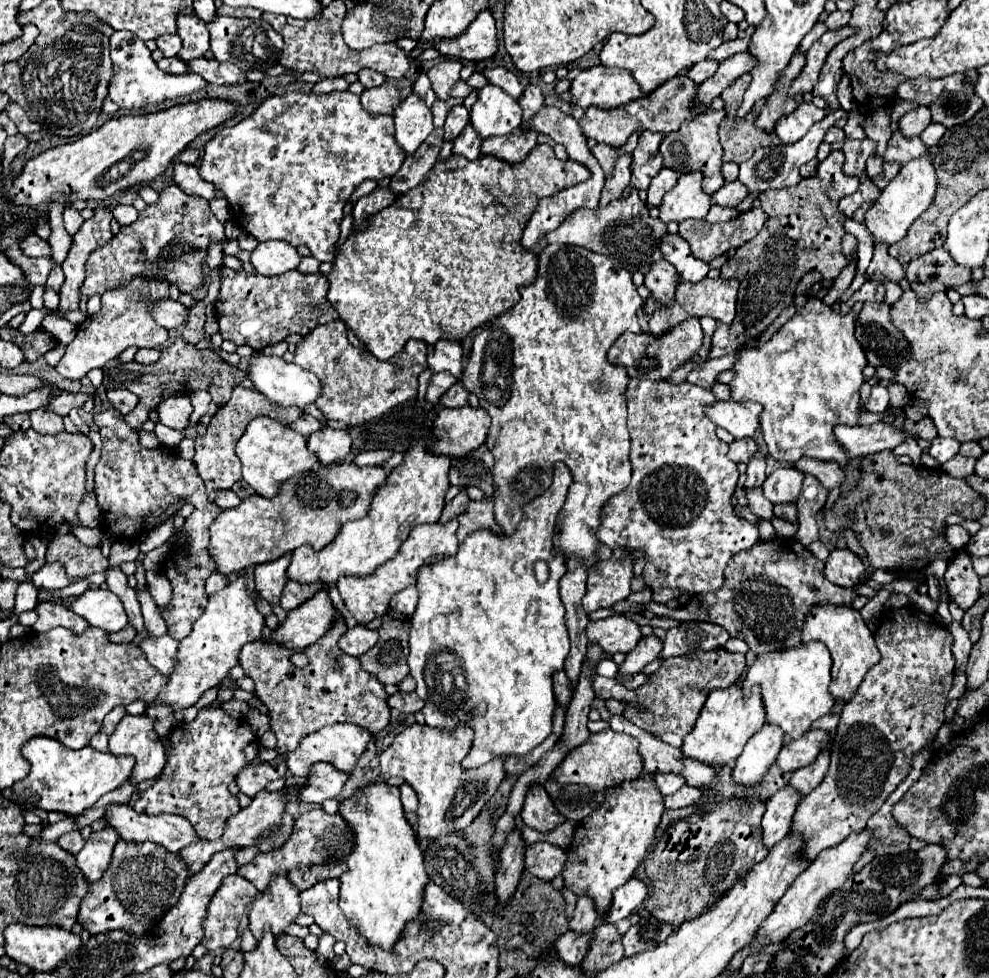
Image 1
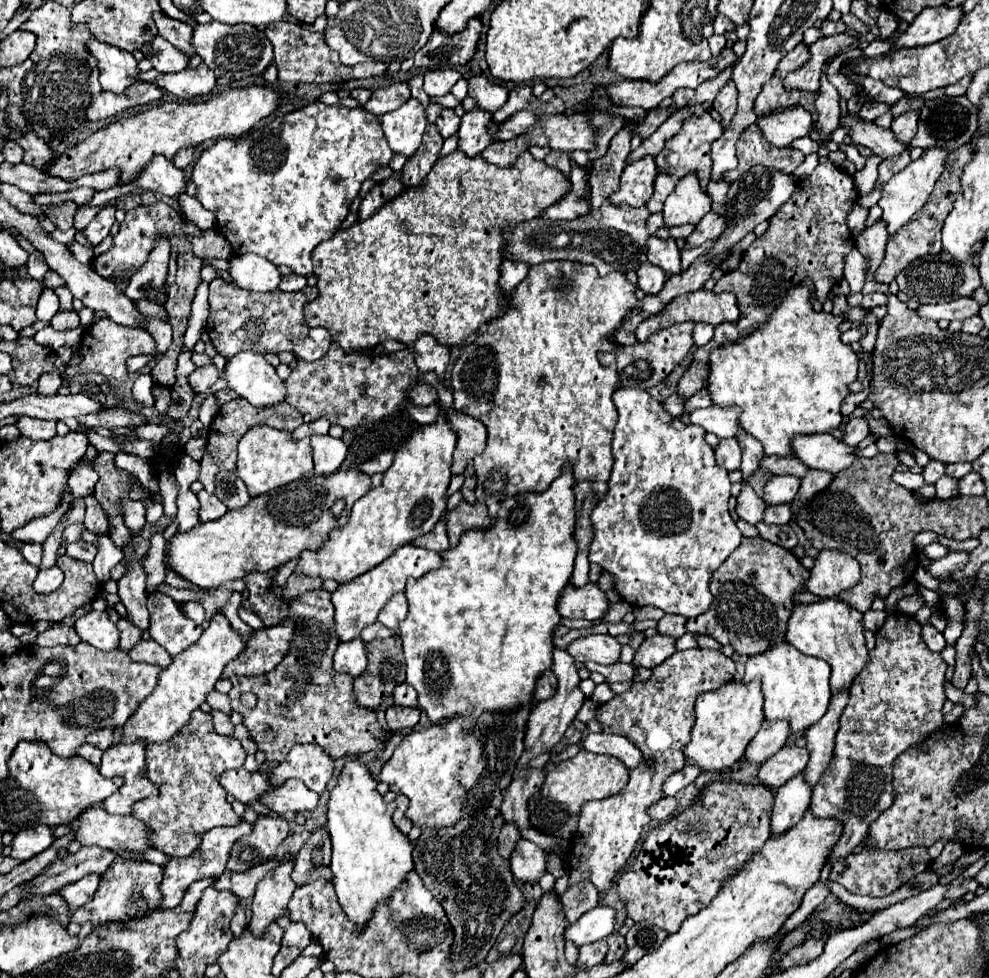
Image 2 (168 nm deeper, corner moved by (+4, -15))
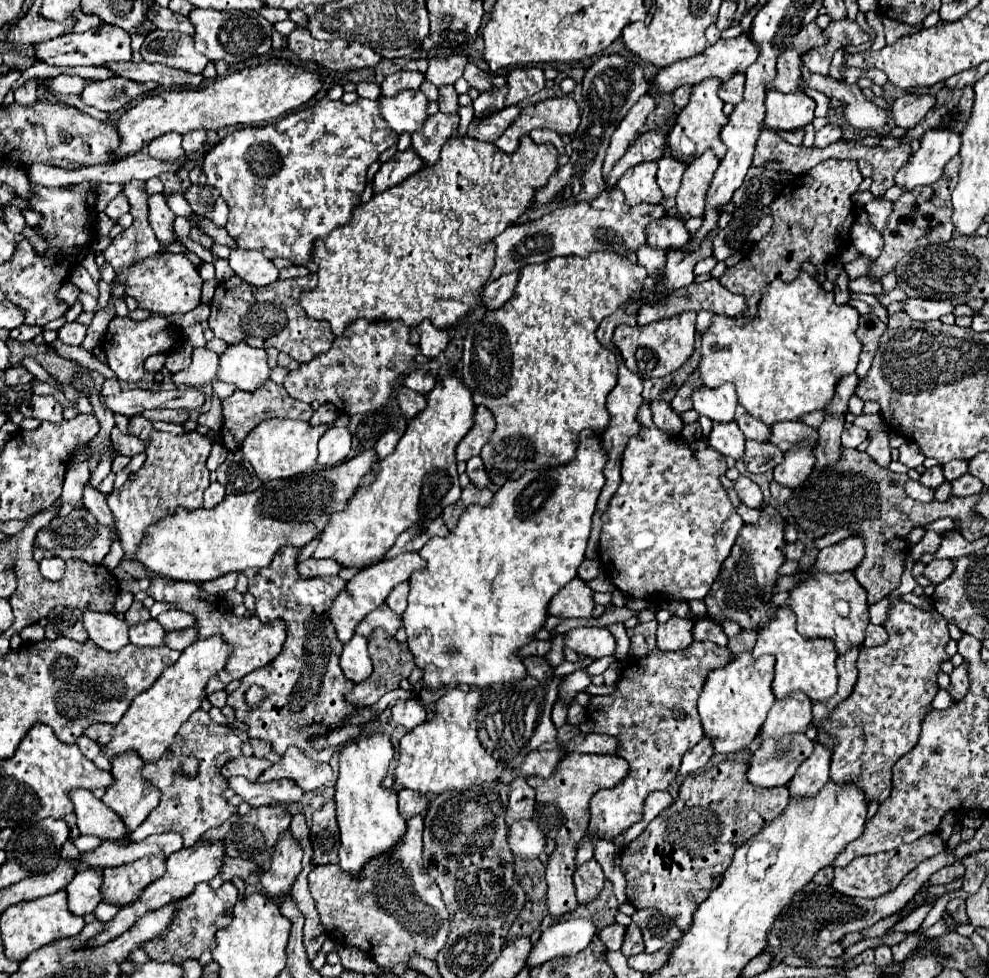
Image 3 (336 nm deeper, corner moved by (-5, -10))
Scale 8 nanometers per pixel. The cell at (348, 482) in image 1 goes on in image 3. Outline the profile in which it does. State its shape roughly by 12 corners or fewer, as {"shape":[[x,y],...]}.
{"shape":[[364,451],[182,509],[138,561],[212,581],[318,539],[376,463]]}

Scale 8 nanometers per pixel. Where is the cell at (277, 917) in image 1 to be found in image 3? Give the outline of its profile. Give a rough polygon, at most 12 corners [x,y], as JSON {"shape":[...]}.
{"shape":[[286,831],[262,875],[266,895],[286,897],[302,871],[302,849]]}

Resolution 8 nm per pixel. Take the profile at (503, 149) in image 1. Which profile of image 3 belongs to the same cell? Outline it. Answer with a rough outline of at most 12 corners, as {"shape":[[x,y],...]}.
{"shape":[[554,97],[522,109],[496,141],[514,153],[534,129],[576,133],[580,109],[572,97]]}

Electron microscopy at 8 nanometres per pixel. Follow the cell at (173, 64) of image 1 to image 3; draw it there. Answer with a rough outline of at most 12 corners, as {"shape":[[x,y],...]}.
{"shape":[[124,77],[86,85],[80,99],[112,113],[156,85]]}

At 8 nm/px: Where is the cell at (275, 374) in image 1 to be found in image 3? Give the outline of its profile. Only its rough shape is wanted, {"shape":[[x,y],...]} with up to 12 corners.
{"shape":[[246,343],[220,355],[218,379],[256,391],[270,379],[268,355]]}

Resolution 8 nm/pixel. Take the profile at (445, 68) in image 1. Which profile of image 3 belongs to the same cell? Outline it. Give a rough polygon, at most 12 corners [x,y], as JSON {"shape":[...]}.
{"shape":[[428,59],[426,79],[436,87],[454,85],[468,59]]}

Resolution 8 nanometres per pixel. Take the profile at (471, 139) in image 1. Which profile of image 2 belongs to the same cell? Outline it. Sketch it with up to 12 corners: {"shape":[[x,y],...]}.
{"shape":[[479,106],[465,112],[459,150],[481,154],[493,142],[493,114]]}

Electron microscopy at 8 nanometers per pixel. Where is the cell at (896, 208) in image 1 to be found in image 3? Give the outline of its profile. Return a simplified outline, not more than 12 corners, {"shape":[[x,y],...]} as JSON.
{"shape":[[926,131],[920,149],[896,173],[904,191],[942,179],[960,135]]}

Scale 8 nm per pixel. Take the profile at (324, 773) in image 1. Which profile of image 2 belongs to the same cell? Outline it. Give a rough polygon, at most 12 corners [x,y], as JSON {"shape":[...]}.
{"shape":[[287,780],[259,802],[277,814],[305,812],[319,804],[301,780]]}

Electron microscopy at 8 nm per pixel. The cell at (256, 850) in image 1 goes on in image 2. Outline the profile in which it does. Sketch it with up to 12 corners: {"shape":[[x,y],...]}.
{"shape":[[259,816],[231,848],[227,868],[269,860],[289,832],[281,816]]}

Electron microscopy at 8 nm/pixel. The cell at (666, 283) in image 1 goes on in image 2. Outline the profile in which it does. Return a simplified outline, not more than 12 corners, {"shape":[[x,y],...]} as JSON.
{"shape":[[649,262],[639,264],[639,288],[657,294],[665,284],[665,272]]}

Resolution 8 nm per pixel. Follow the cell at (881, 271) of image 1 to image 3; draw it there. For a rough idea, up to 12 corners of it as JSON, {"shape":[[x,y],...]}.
{"shape":[[874,199],[864,205],[872,227],[880,233],[892,203]]}

